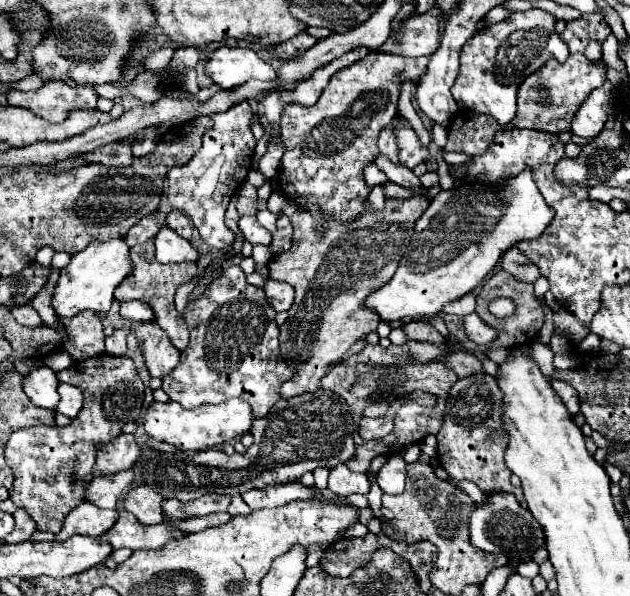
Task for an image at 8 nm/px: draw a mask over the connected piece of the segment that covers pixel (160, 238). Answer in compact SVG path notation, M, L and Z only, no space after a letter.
M163 226L163 230L155 238L157 260L163 264L169 262L197 262L199 252L189 244L189 240L177 236L171 228Z

